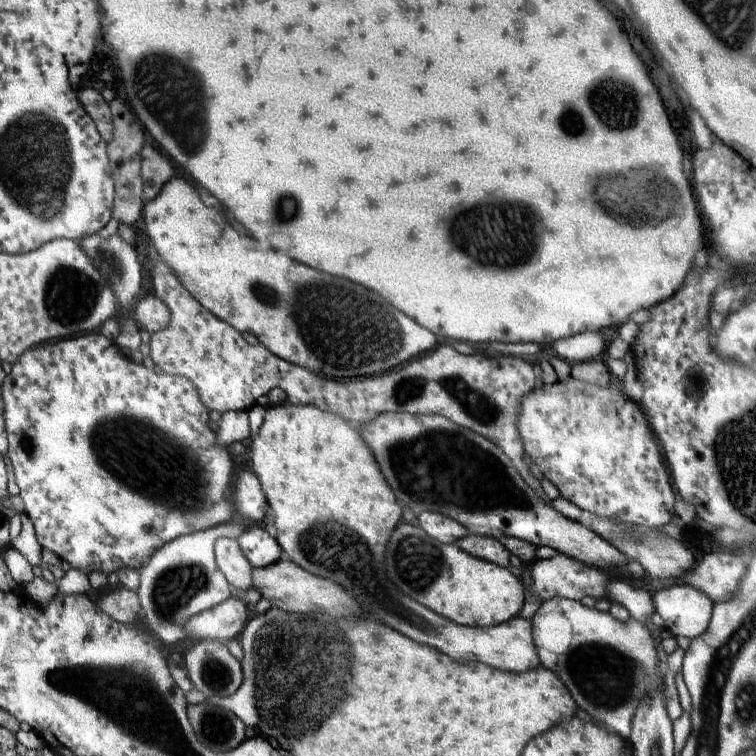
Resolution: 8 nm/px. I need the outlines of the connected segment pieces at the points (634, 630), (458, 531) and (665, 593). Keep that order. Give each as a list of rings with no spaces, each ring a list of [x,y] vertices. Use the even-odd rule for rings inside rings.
[[[554,597],[541,602],[540,607],[530,619],[532,622],[532,638],[540,665],[554,674],[568,686],[572,698],[578,706],[588,712],[594,720],[606,724],[620,737],[630,738],[632,732],[632,716],[644,698],[644,694],[664,680],[661,662],[653,638],[648,629],[636,618],[630,618],[626,624],[618,622],[610,612],[588,608],[580,601],[564,597]]]
[[[424,512],[418,516],[418,522],[420,522],[420,528],[428,536],[432,536],[446,545],[455,544],[470,534],[468,528],[464,528],[460,522],[444,516],[444,514]]]
[[[678,583],[652,592],[654,610],[664,620],[664,628],[682,642],[708,630],[714,602],[702,590]]]

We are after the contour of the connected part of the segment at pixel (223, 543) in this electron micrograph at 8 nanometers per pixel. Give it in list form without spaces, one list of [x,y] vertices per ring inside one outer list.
[[[224,537],[216,540],[214,554],[218,568],[224,573],[232,590],[246,591],[252,587],[252,565],[242,554],[235,538]]]

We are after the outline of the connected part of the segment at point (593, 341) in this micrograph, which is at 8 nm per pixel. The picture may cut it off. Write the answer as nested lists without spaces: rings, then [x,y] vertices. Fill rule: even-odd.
[[[584,332],[560,342],[554,342],[554,352],[559,358],[571,364],[596,359],[607,348],[602,332]],[[572,360],[572,362],[570,362]]]

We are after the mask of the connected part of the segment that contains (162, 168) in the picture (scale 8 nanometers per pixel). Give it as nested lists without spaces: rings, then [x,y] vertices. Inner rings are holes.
[[[144,144],[141,152],[141,177],[143,180],[143,200],[154,200],[162,187],[174,177],[174,168],[166,156],[162,156],[154,146]]]

